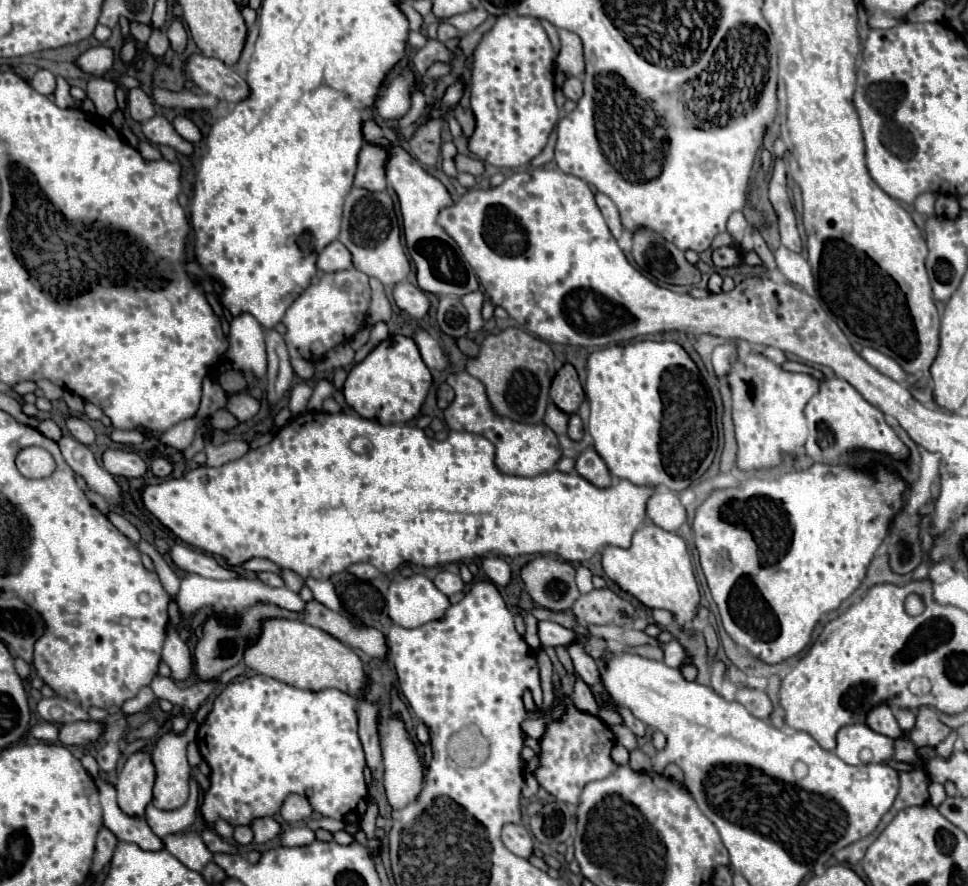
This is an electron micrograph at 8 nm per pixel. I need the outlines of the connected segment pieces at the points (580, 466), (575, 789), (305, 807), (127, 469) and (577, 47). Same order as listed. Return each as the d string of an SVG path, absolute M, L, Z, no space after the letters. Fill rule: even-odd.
M593 448L585 450L585 452L577 458L575 470L577 470L579 476L583 476L585 480L593 482L595 486L601 486L601 488L611 486L611 474L609 474L605 462L599 458L599 454L597 454Z
M557 696L545 712L549 714L549 710L557 706L557 702L569 702L569 710L565 710L565 718L561 718L561 722L549 722L549 726L545 726L545 734L539 742L539 766L533 772L533 776L539 782L539 786L545 788L547 794L551 794L555 800L577 804L581 790L589 782L607 778L617 768L617 764L611 758L615 734L605 722L601 722L601 718L579 710L573 704L571 696Z
M291 794L281 806L281 816L287 822L301 822L301 820L307 820L311 814L313 814L313 808L309 800L299 794Z
M107 450L103 454L103 468L113 476L141 478L147 472L147 462L135 452Z
M559 30L561 48L555 56L555 68L565 76L581 76L585 70L583 64L583 46L577 34L569 30Z

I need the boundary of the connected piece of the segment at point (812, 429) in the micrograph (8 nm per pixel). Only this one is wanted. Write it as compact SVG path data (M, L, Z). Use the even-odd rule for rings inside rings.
M833 376L833 378L823 378L819 382L819 392L805 406L805 418L809 428L805 452L815 460L835 460L839 454L847 450L857 450L857 448L887 452L897 460L905 460L909 456L907 446L885 422L883 412L877 410L873 404L869 404L843 378Z

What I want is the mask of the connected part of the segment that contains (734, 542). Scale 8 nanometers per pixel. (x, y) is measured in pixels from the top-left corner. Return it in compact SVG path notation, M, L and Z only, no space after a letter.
M823 462L771 480L751 476L739 490L713 490L695 510L693 534L709 590L733 642L769 664L799 654L809 644L819 618L849 598L865 578L867 564L887 536L893 516L903 506L905 490L907 482L883 464L877 464L873 470L861 470Z

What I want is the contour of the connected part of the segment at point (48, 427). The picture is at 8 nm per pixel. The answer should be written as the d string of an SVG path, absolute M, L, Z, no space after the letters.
M43 420L37 430L39 430L43 436L47 436L47 438L51 438L51 440L55 440L55 442L61 438L61 430L59 430L59 426L57 426L53 420Z

